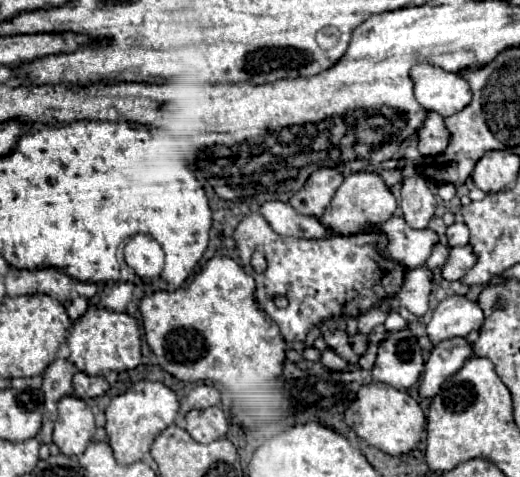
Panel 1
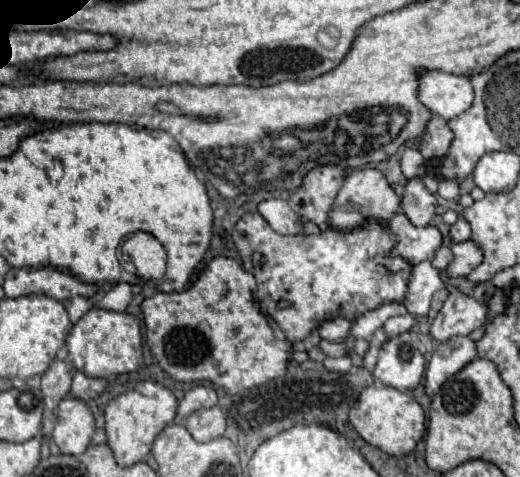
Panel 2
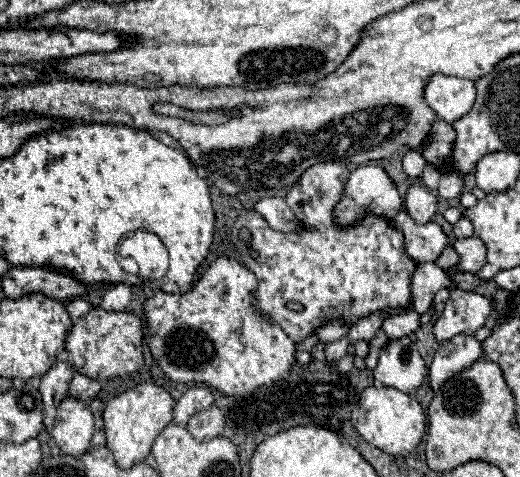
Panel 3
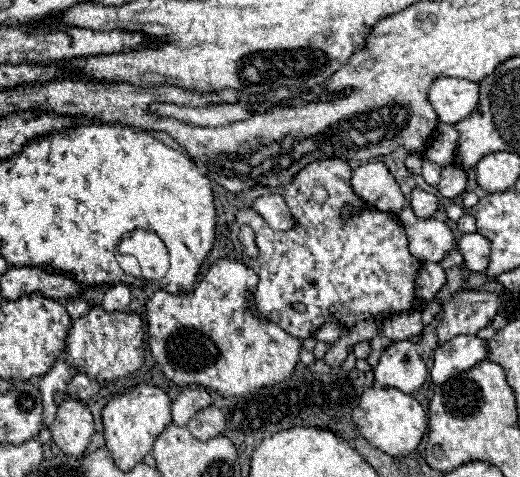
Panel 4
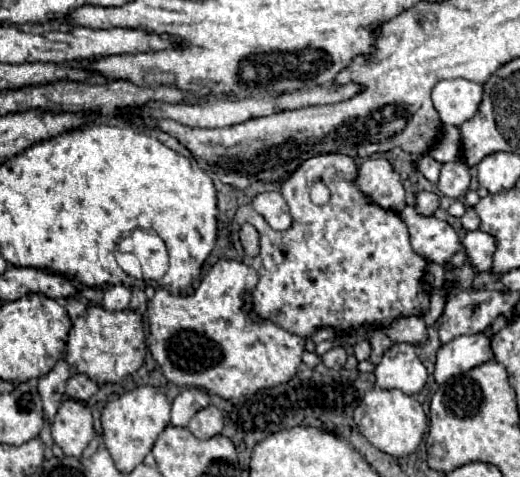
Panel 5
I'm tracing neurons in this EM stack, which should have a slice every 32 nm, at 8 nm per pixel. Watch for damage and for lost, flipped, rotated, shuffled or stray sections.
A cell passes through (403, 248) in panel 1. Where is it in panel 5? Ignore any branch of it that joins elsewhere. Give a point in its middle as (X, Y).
(432, 238)

